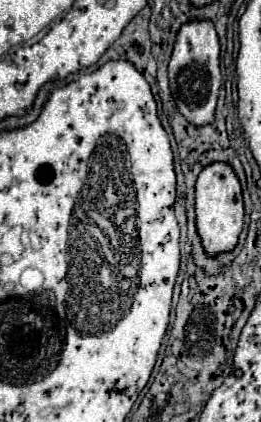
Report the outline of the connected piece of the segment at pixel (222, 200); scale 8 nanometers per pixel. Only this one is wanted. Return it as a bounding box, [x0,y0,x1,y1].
[195,163,243,257]

